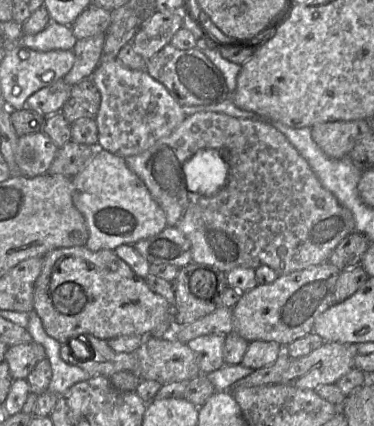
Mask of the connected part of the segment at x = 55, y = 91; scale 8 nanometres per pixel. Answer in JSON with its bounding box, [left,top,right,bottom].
[24,79,71,116]

